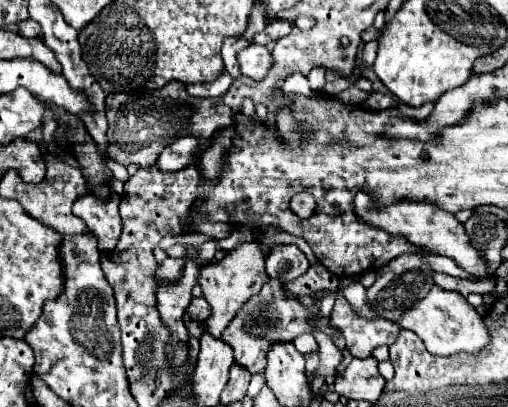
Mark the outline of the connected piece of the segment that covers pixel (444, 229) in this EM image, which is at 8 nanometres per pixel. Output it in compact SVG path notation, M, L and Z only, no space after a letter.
M358 192L354 196L354 212L366 224L370 224L374 228L382 228L384 232L394 234L394 236L404 236L410 244L414 244L418 248L428 248L430 252L436 252L436 254L442 254L442 256L448 256L448 258L456 260L466 272L470 272L478 278L488 278L488 270L486 270L486 264L482 260L482 254L478 254L472 248L464 226L454 218L454 214L442 210L440 206L436 206L432 202L402 200L402 202L394 202L390 206L386 206L384 212L374 208L372 204L374 204L374 198L366 192Z

